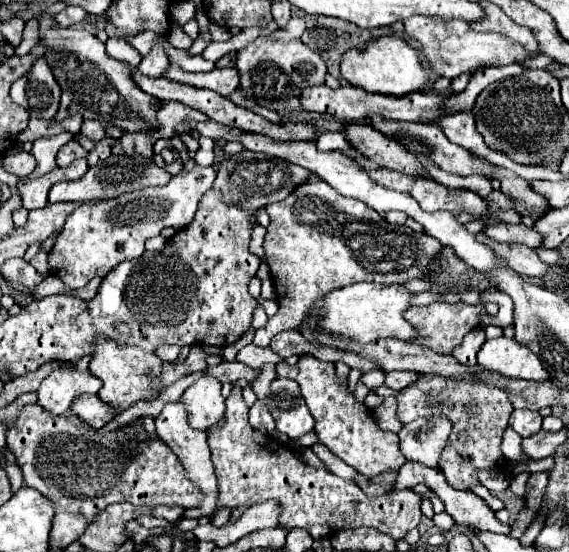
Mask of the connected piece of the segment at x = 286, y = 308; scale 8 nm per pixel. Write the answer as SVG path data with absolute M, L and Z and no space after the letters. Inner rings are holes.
M316 175L284 201L266 205L266 211L270 225L264 239L264 253L280 309L256 331L254 345L258 347L268 347L276 333L296 329L304 323L314 303L334 289L360 281L404 285L412 279L424 279L430 261L442 251L442 245L434 237L414 233L406 225L388 223L366 203L340 195Z

